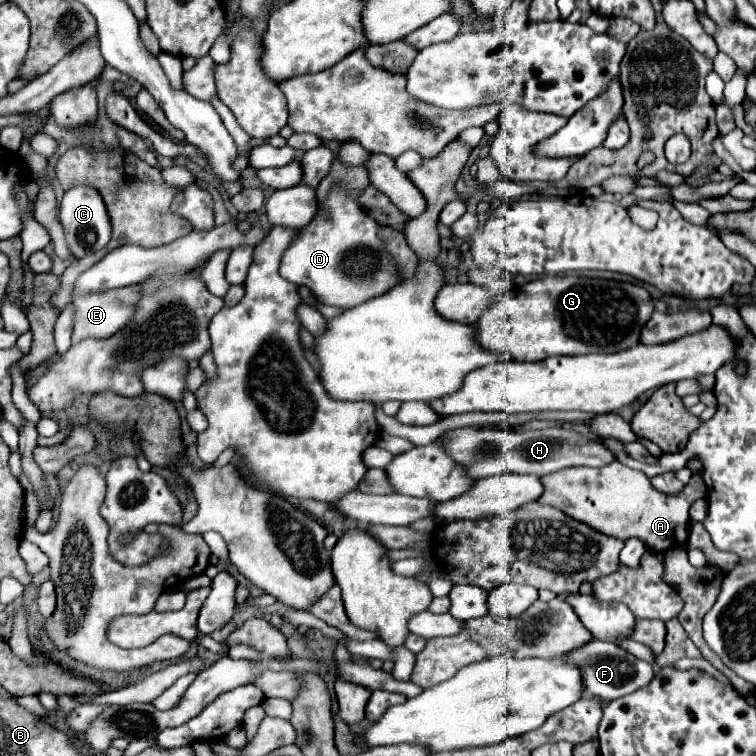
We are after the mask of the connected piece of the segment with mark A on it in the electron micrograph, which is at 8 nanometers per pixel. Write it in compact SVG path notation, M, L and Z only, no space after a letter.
M612 462L604 468L566 468L540 478L544 494L540 504L556 506L560 512L586 522L618 540L640 538L652 552L666 552L674 548L686 548L688 542L688 508L694 500L702 498L706 486L700 474L694 474L678 496L666 496L652 488L648 476L642 470L632 470L620 462Z

